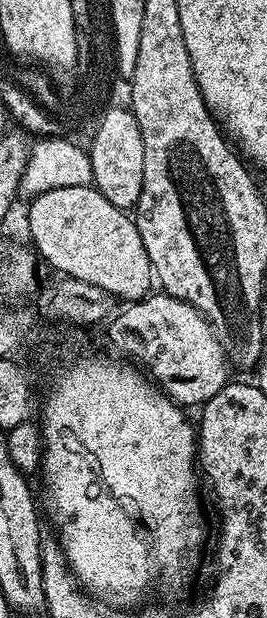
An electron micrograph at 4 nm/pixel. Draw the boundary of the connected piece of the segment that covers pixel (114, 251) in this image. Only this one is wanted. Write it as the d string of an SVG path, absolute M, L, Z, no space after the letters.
M94 184L57 187L53 191L45 191L30 198L28 205L31 205L27 209L27 229L31 232L32 241L30 244L42 260L44 257L59 272L56 274L72 277L93 287L101 287L101 291L123 303L141 301L152 292L153 270L145 251L145 243L141 243L141 235L135 226L134 216L113 207L113 203L109 203L109 199L105 199L105 195L101 195Z

